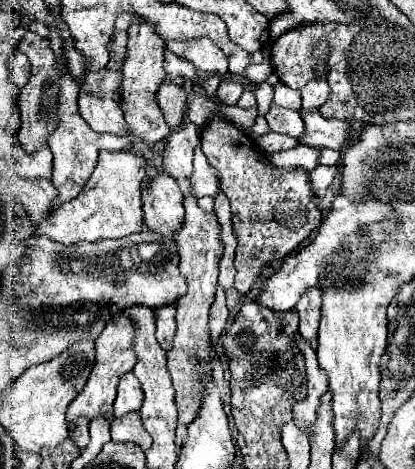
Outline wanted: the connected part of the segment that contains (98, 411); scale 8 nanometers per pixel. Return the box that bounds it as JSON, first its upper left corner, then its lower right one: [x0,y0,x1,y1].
[66,317,136,427]

